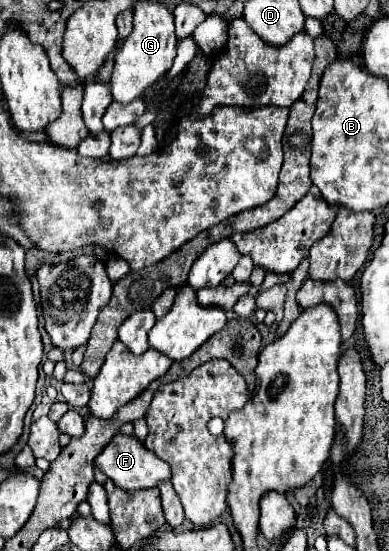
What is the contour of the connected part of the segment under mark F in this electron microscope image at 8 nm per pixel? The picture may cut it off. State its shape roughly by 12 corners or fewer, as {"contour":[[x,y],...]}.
{"contour":[[117,433],[95,465],[123,491],[171,481],[171,467]]}

